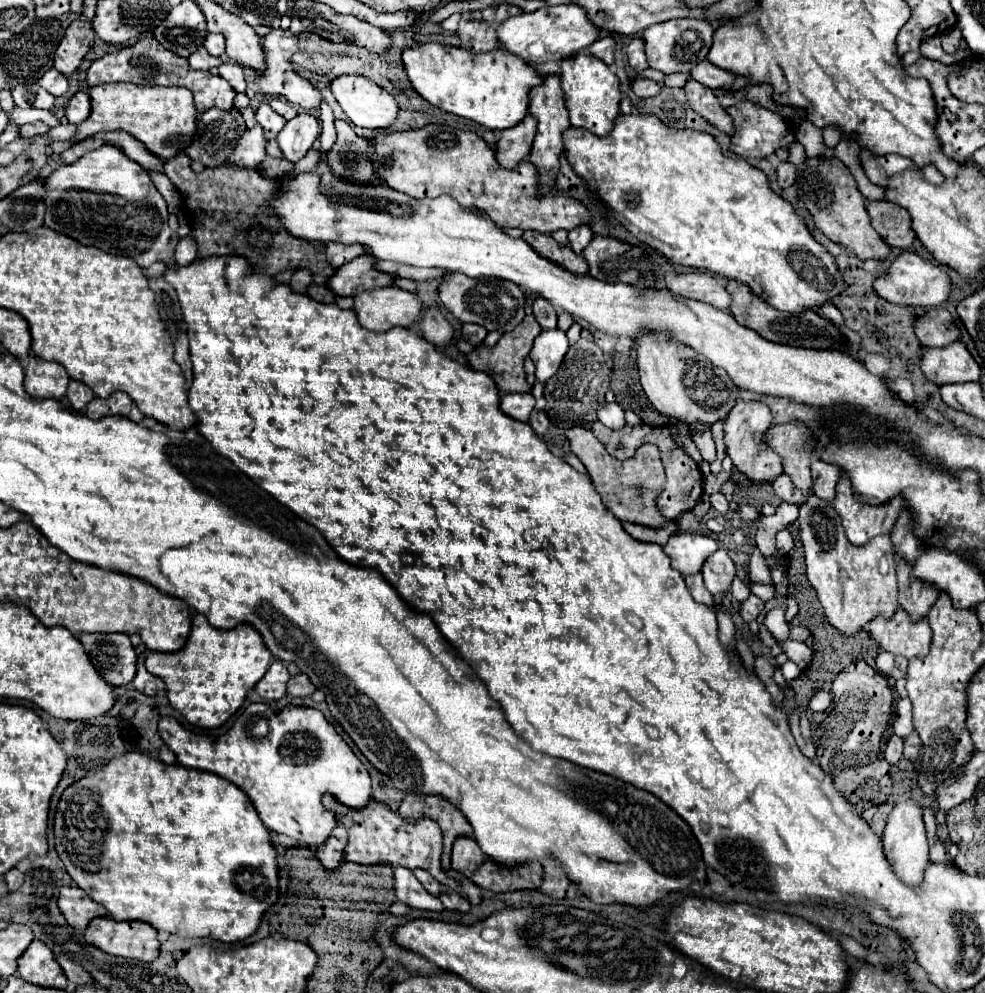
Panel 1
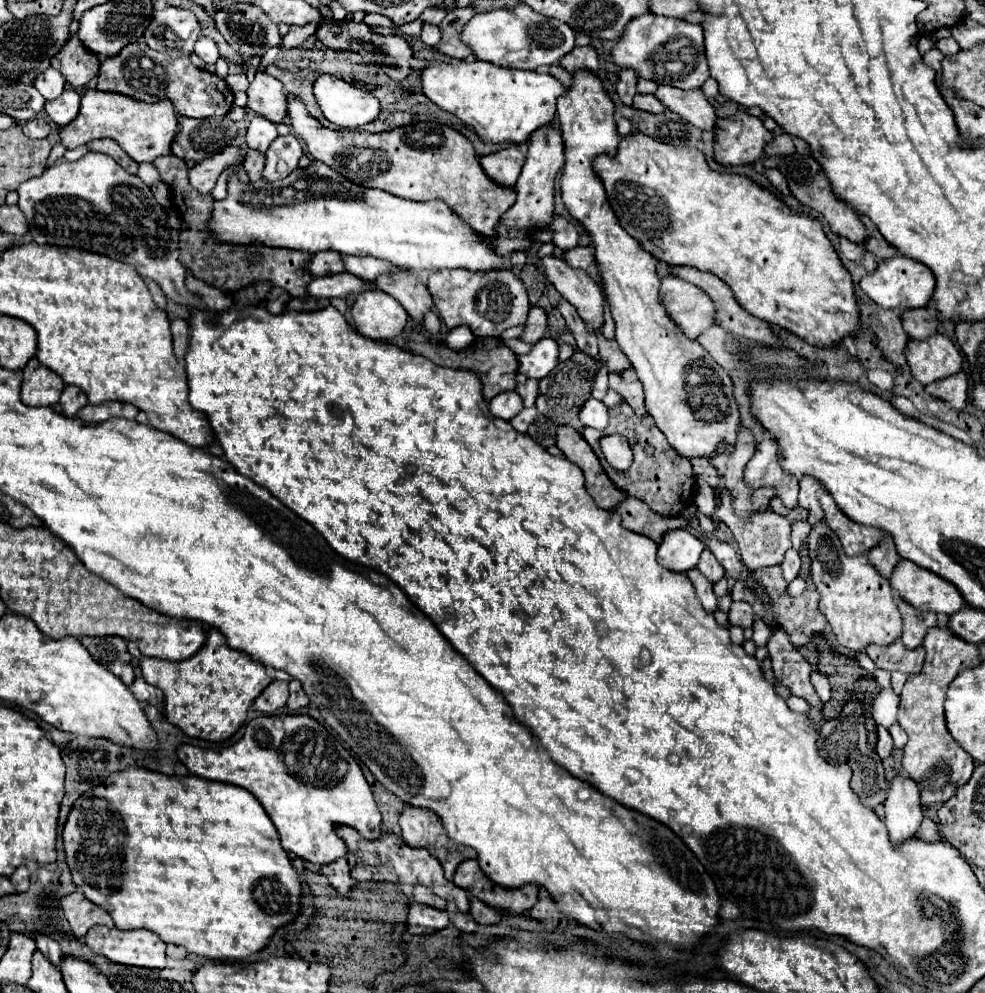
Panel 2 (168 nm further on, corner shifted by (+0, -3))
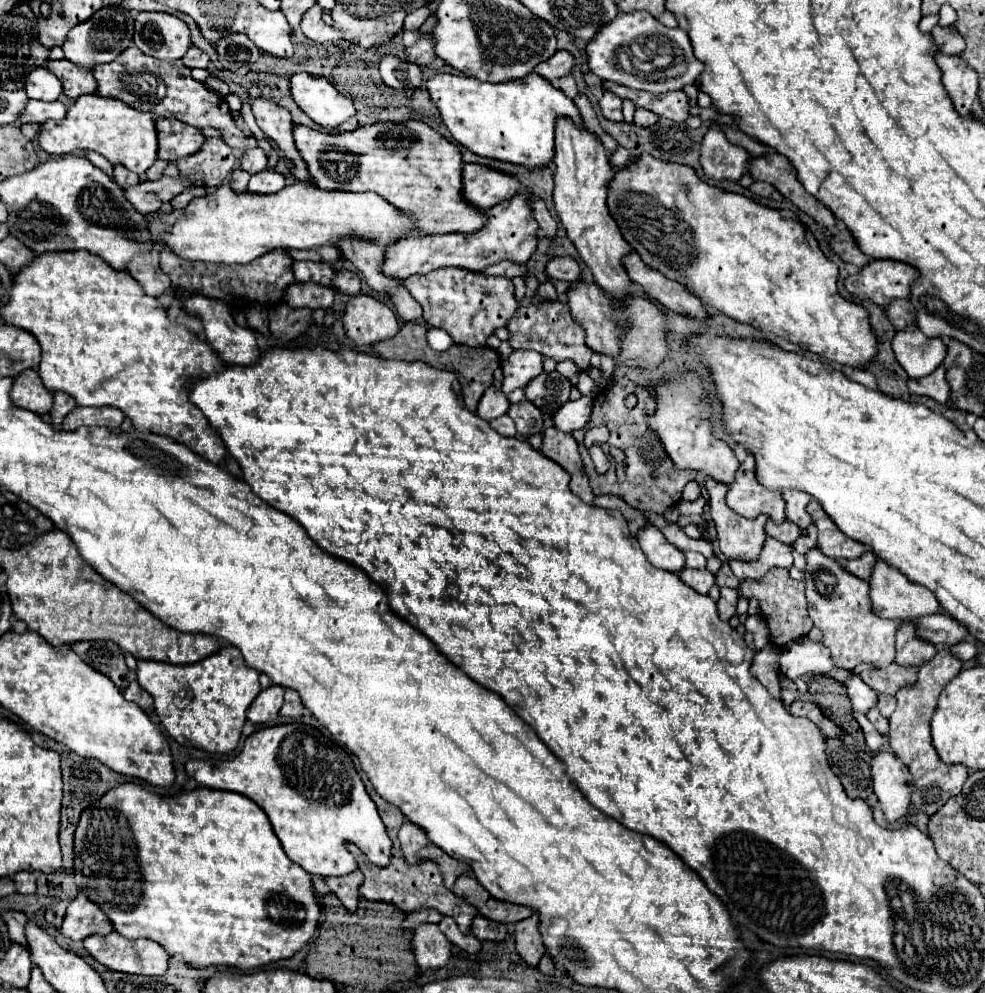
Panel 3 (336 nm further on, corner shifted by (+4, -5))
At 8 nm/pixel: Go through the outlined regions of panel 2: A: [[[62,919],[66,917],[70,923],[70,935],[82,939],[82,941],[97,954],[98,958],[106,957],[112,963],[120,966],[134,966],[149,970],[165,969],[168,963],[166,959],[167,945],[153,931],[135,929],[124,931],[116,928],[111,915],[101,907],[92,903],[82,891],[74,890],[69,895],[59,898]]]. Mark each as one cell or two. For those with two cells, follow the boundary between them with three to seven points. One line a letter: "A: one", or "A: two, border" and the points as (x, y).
A: two, border (114, 926), (94, 925), (82, 938)

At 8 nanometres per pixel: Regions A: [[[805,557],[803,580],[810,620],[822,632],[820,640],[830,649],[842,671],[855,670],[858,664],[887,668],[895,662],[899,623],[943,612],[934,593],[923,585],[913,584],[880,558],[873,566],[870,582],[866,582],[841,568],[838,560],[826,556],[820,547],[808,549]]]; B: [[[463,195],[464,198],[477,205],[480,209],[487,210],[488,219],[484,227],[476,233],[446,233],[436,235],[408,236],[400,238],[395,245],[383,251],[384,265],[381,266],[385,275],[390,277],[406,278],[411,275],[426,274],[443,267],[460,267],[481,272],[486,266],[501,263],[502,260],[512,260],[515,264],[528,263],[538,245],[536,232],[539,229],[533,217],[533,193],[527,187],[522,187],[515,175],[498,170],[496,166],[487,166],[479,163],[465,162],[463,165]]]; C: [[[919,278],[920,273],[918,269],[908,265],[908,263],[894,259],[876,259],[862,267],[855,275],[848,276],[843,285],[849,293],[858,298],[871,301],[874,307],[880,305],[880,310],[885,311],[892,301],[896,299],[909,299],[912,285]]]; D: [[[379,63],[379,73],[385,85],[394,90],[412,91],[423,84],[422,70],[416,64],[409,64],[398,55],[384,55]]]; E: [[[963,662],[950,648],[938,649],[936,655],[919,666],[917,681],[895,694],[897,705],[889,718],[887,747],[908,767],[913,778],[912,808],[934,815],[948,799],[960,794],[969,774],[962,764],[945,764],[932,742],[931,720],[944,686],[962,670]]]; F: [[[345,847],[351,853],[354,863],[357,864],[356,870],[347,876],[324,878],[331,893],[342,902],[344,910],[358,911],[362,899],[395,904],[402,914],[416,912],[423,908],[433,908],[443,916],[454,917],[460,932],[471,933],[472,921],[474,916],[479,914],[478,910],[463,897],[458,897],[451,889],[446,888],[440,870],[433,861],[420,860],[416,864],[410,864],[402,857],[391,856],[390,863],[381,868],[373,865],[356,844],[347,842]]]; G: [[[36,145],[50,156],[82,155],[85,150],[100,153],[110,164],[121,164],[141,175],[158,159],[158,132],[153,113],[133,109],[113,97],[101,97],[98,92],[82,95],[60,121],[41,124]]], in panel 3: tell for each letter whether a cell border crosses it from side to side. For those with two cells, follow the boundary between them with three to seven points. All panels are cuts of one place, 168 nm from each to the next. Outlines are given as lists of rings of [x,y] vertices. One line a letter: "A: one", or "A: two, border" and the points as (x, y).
A: two, border (869, 582), (868, 596), (871, 610), (878, 616), (892, 618), (898, 623)
B: two, border (522, 188), (511, 197), (500, 200), (487, 210)
C: one
D: one
E: one
F: two, border (356, 869), (363, 876), (358, 886), (358, 891), (362, 898)
G: one

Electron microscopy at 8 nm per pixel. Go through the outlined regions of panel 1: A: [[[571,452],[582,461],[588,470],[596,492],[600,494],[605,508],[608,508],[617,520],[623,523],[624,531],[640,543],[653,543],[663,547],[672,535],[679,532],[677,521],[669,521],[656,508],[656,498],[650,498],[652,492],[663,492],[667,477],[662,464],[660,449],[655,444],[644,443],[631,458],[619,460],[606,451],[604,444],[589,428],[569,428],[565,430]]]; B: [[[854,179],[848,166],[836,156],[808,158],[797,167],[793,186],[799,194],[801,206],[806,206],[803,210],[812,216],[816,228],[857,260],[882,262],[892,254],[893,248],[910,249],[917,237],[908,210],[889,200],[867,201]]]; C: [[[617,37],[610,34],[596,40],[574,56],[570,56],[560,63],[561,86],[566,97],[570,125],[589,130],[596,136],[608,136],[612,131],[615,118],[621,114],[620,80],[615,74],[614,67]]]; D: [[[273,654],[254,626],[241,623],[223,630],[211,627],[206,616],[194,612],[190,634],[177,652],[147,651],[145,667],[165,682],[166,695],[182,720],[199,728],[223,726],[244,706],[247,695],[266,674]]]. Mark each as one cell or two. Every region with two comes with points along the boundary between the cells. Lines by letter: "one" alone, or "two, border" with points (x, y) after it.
A: two, border (670, 522), (660, 527), (641, 526), (630, 522), (623, 523)
B: two, border (867, 201), (865, 203), (865, 210), (869, 216), (871, 226), (892, 248)
C: two, border (584, 52), (595, 55), (606, 64), (612, 66)
D: one

